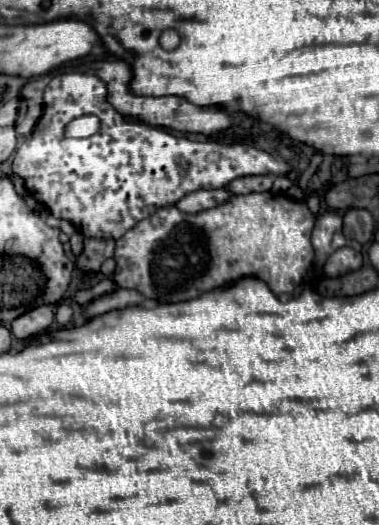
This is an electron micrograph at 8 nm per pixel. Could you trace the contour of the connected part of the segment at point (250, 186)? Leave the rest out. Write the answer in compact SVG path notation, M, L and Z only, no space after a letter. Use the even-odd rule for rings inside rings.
M267 174L267 176L245 176L245 178L237 178L229 184L231 194L251 194L251 192L267 192L273 186L275 176Z

